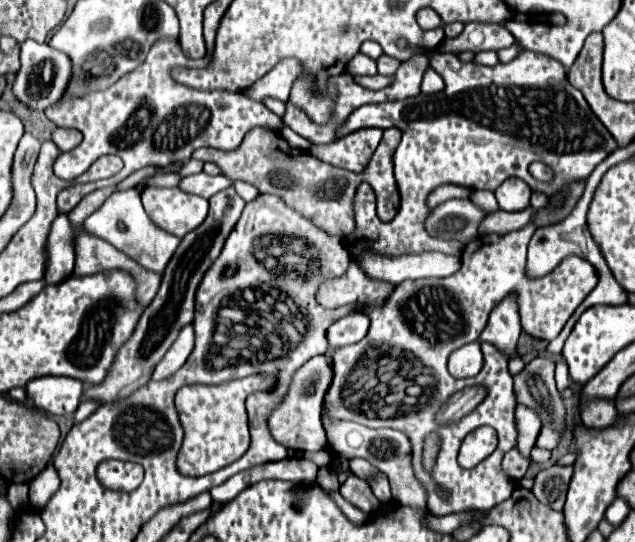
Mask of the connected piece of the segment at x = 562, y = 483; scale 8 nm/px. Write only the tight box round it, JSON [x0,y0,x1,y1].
[533,466,573,510]

